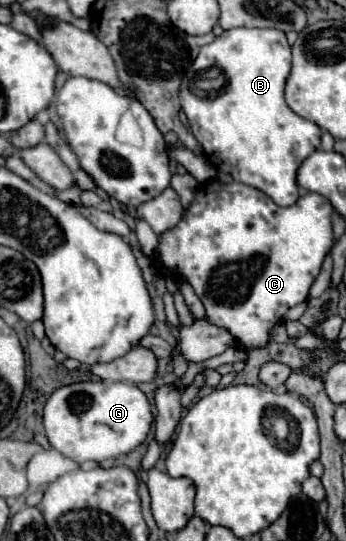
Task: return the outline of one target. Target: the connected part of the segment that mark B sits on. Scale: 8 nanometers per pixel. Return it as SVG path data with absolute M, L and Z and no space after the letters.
M237 27L223 31L223 35L219 35L211 45L205 45L199 51L191 65L191 73L185 75L185 87L179 91L181 107L191 123L191 133L201 143L209 163L219 171L229 173L235 181L267 193L283 207L293 205L299 199L299 185L295 179L297 169L321 145L321 129L293 113L285 103L283 91L289 73L291 47L285 33L279 33L279 29Z

